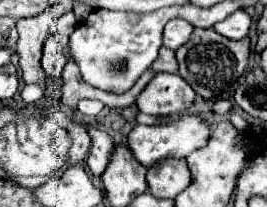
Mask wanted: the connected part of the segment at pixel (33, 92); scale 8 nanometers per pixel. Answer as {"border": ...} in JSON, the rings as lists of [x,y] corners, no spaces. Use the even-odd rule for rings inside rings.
{"border":[[[25,85],[25,95],[23,95],[23,103],[31,105],[31,103],[39,103],[43,99],[43,85]]]}

